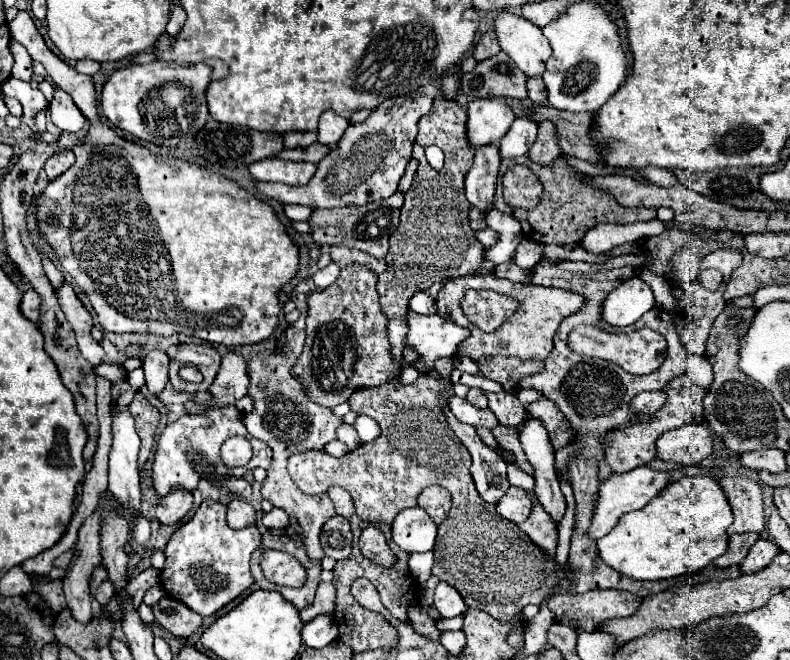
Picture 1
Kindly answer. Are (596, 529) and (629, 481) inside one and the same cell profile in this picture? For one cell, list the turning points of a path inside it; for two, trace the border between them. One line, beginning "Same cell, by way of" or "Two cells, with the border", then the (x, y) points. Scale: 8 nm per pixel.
Same cell, by way of (603, 516)

